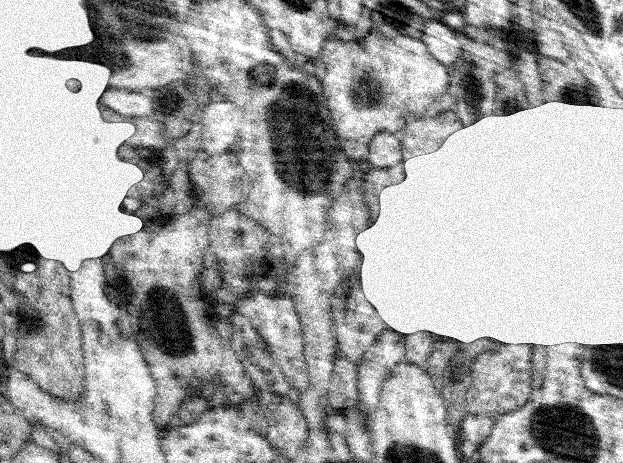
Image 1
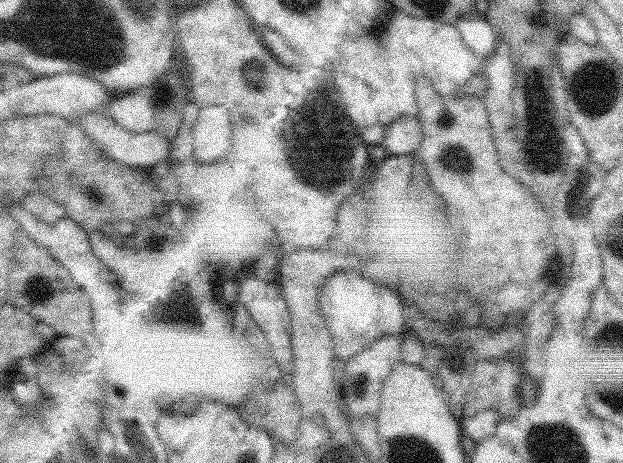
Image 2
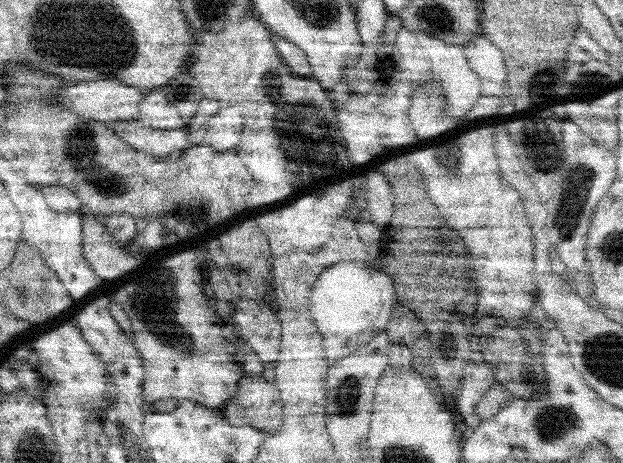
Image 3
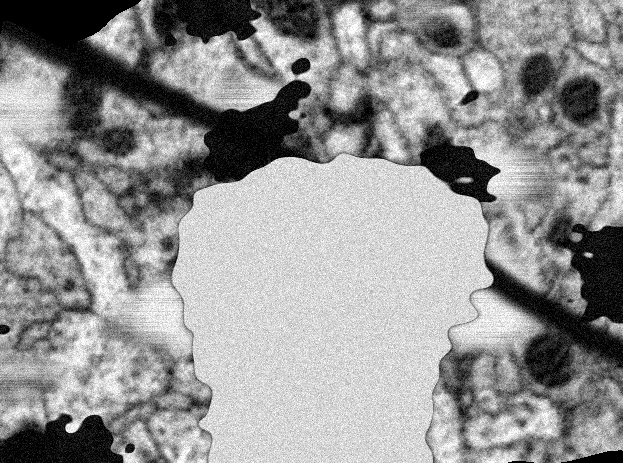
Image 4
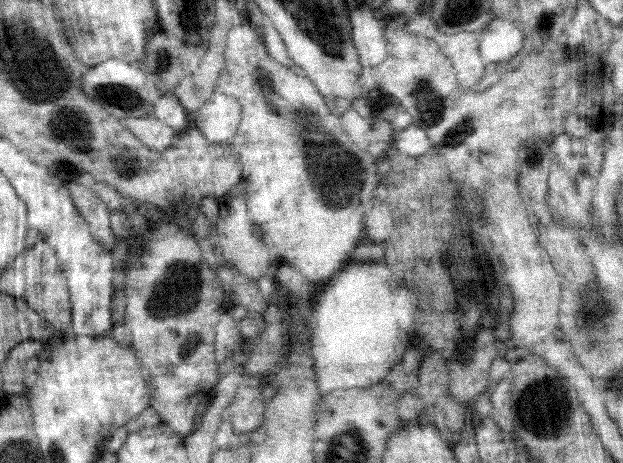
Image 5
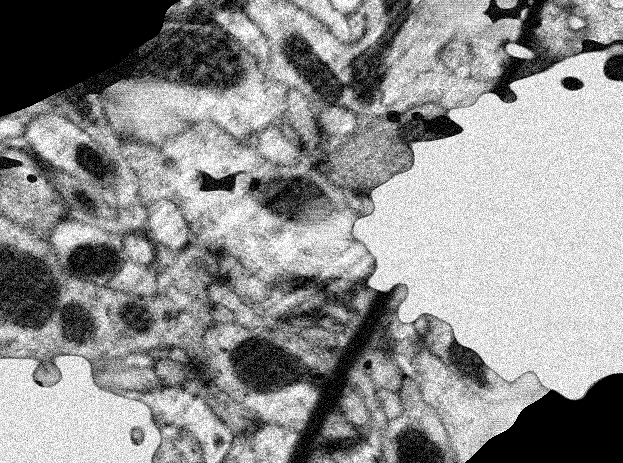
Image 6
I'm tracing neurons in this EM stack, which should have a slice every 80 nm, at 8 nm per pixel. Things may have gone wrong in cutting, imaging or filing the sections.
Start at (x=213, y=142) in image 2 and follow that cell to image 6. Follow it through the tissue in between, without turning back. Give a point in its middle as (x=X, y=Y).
(x=166, y=223)

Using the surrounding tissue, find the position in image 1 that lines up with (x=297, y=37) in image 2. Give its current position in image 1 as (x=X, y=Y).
(x=301, y=40)

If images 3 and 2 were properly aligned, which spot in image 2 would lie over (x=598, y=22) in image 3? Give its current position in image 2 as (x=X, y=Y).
(x=601, y=13)

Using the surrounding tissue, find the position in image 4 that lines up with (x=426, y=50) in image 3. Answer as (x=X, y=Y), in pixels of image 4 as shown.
(x=410, y=59)

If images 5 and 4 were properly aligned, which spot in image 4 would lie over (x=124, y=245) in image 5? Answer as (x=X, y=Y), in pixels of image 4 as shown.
(x=128, y=225)

